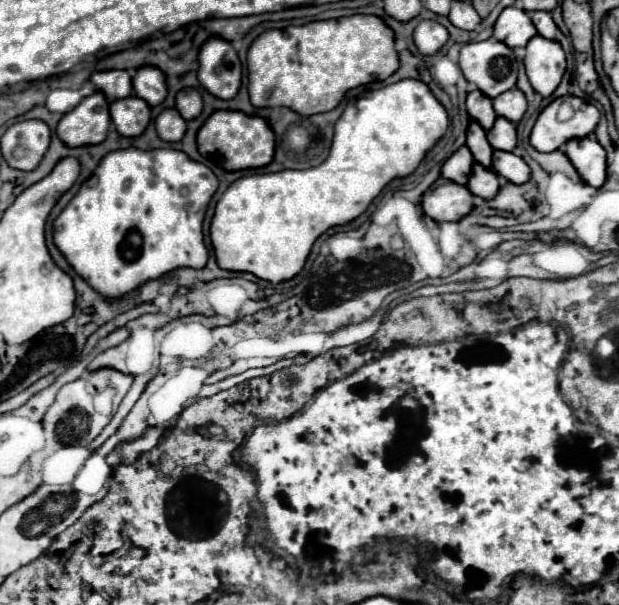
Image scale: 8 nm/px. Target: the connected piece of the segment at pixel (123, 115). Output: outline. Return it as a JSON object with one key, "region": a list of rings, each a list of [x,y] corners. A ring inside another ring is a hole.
{"region":[[[127,96],[111,102],[111,118],[117,126],[117,132],[123,136],[139,136],[149,120],[151,120],[151,108],[145,100],[137,96]]]}

